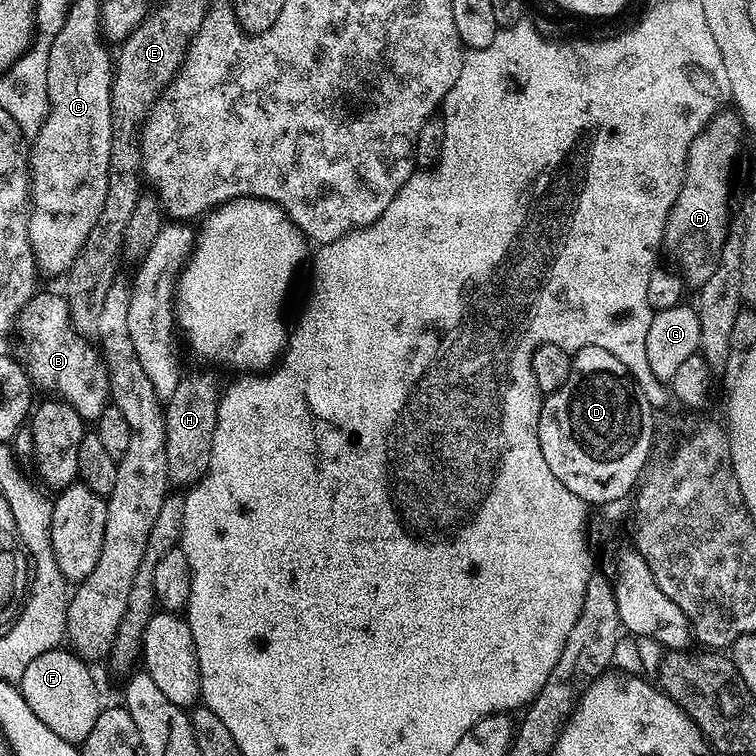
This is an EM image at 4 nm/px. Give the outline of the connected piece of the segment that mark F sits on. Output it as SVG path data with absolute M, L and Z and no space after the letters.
M52 649L34 658L20 681L21 692L35 716L46 722L59 737L75 744L83 743L89 736L102 711L98 688L89 668L73 651Z

